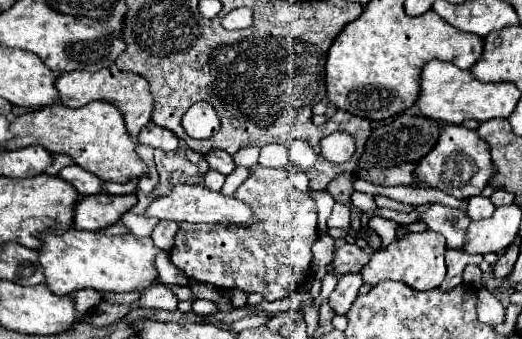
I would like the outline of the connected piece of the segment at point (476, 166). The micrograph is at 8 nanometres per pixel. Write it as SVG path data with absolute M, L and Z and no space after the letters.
M448 124L442 128L440 140L434 150L416 164L416 184L412 184L412 188L438 188L454 198L470 198L482 192L492 172L494 166L490 162L488 144L474 130L468 130L458 124Z

